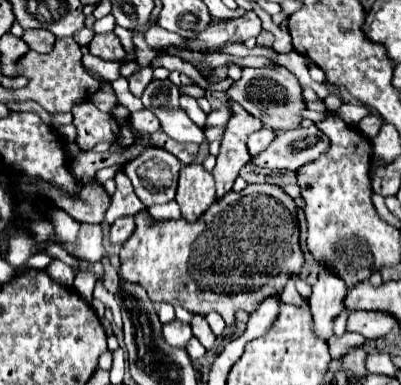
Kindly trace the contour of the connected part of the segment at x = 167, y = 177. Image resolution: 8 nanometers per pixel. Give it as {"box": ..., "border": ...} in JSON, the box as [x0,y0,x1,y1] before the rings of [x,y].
{"box":[124,145,182,205],"border":[[[152,145],[144,147],[140,157],[124,165],[124,173],[130,177],[134,191],[144,205],[172,201],[180,169],[182,165],[172,153]]]}

